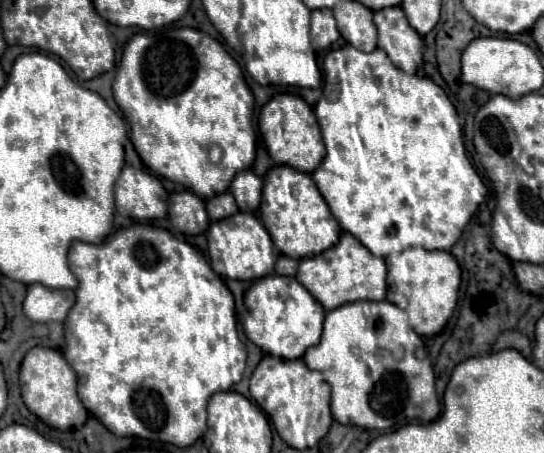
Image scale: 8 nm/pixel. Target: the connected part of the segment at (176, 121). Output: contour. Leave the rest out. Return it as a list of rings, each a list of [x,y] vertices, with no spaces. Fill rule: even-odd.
[[[174,28],[174,30],[152,30],[152,32],[138,32],[134,34],[122,52],[122,60],[116,67],[116,78],[112,84],[112,92],[114,92],[114,100],[120,106],[120,110],[124,112],[124,118],[130,124],[130,140],[138,152],[138,156],[142,158],[142,162],[146,164],[148,170],[152,170],[156,176],[162,176],[166,180],[172,180],[176,184],[182,184],[184,188],[188,188],[190,192],[194,192],[196,196],[208,200],[210,196],[218,196],[218,192],[226,192],[230,188],[230,180],[242,172],[252,168],[254,158],[256,158],[256,132],[252,122],[254,120],[254,96],[246,80],[242,74],[242,68],[238,66],[238,62],[228,54],[228,50],[214,38],[210,38],[208,34],[194,30],[194,28]]]

